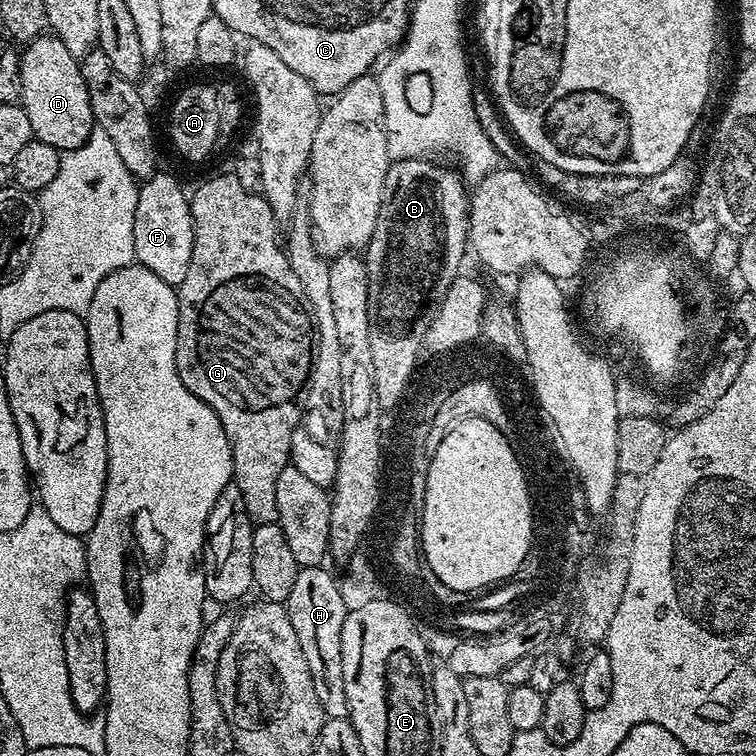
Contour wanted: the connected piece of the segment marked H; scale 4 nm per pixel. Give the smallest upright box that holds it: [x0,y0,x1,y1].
[286,567,349,720]

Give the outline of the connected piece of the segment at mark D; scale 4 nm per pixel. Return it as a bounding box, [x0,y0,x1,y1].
[19,34,94,150]

